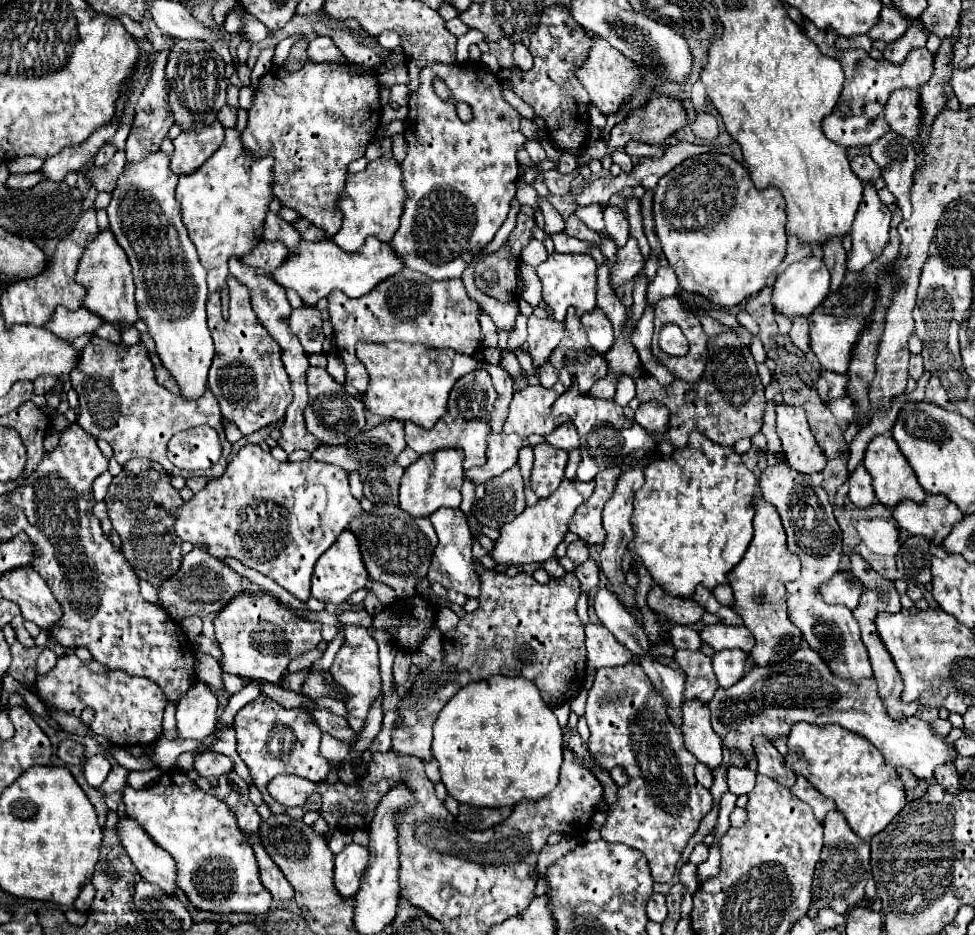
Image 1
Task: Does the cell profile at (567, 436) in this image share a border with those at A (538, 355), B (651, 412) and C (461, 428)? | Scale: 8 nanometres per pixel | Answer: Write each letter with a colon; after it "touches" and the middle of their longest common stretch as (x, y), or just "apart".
A: apart
B: apart
C: apart

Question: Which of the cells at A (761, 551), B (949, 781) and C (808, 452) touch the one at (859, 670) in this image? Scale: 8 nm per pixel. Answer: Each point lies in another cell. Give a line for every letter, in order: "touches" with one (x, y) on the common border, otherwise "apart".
A: touches (785, 533)
B: apart
C: touches (797, 470)

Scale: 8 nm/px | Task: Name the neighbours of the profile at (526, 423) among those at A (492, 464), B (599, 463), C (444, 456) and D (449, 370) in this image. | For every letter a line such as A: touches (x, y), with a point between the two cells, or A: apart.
A: touches (515, 434)
B: touches (558, 414)
C: apart
D: apart

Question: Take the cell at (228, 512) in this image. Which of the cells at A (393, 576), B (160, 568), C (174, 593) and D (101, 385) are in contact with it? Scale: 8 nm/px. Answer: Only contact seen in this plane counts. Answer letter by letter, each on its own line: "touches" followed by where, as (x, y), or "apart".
A: touches (354, 518)
B: touches (174, 524)
C: touches (208, 552)
D: touches (223, 473)

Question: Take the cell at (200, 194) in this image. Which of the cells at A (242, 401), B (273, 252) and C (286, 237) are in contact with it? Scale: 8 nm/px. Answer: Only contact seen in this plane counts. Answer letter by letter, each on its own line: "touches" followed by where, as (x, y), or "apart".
A: touches (226, 281)
B: touches (252, 248)
C: touches (263, 224)

